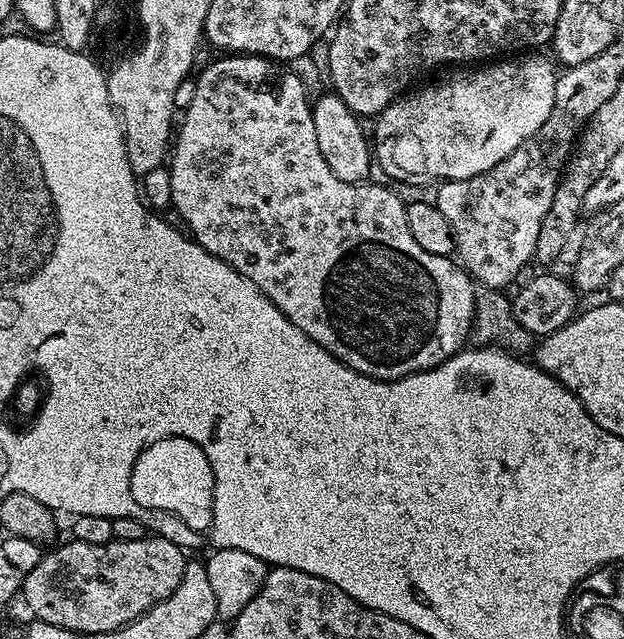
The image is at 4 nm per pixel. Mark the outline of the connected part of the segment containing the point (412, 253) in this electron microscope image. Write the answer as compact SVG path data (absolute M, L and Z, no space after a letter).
M236 53L227 54L225 57L218 57L215 63L210 63L202 72L197 72L194 79L194 92L192 93L192 101L180 115L180 122L176 127L176 138L172 143L172 158L168 163L170 180L172 181L172 197L170 198L173 210L178 210L180 218L186 222L185 230L193 237L198 244L208 253L212 253L212 257L220 257L220 261L224 261L228 265L232 265L232 269L236 269L236 273L240 273L244 277L248 277L248 281L252 281L252 285L256 285L260 289L260 293L264 293L264 297L268 297L268 301L272 301L272 305L276 305L276 309L280 309L280 313L284 313L284 317L288 317L288 321L292 321L292 325L296 325L296 329L300 329L300 333L304 333L308 337L312 337L312 341L316 341L316 345L320 345L324 349L328 349L328 353L332 353L332 357L339 359L344 365L348 365L352 369L356 369L356 373L364 373L373 379L403 379L417 371L427 371L436 365L440 365L444 361L448 361L448 357L452 357L456 352L463 350L467 346L468 340L471 338L471 327L474 321L474 296L476 292L475 284L472 282L465 270L460 269L459 264L453 258L437 255L436 253L428 253L424 249L420 249L420 245L416 245L416 240L412 237L412 233L408 230L408 217L406 216L406 204L400 199L394 189L389 186L382 186L378 183L349 183L348 181L340 181L340 177L336 177L336 173L332 173L332 169L328 169L328 161L324 161L324 153L320 153L320 145L316 145L316 125L314 124L314 113L312 110L311 100L306 100L306 87L303 84L303 76L295 73L290 81L290 93L288 89L284 93L274 93L274 99L270 95L250 95L250 91L240 93L238 89L242 87L232 87L232 83L228 81L228 77L232 77L232 69L236 71L238 63L236 63Z

